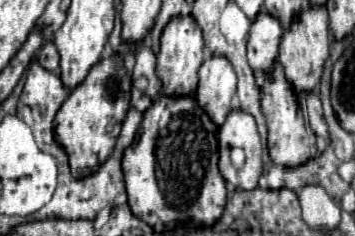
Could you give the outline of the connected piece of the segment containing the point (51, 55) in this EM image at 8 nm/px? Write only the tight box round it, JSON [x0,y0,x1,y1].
[37,41,59,71]

